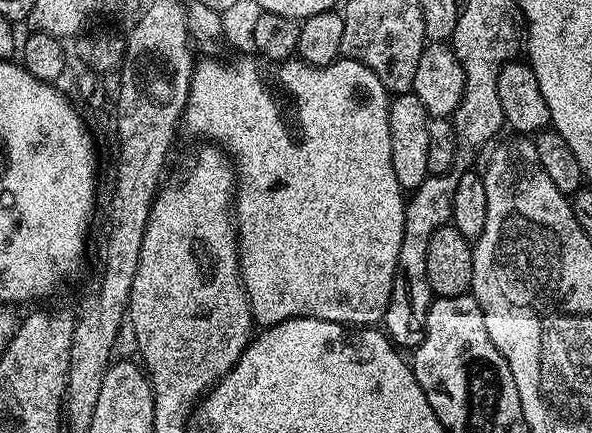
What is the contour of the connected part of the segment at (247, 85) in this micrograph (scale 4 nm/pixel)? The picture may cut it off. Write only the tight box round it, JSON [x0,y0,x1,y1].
[183,56,406,327]

